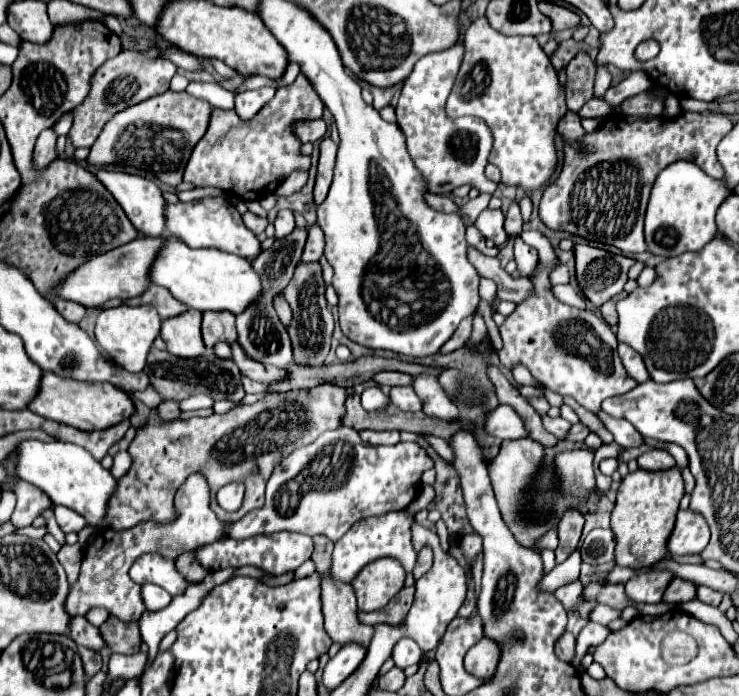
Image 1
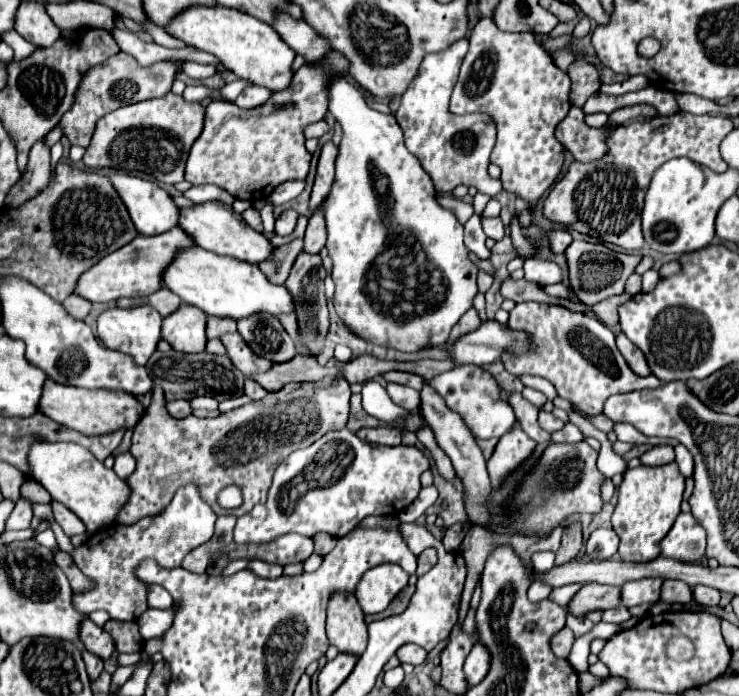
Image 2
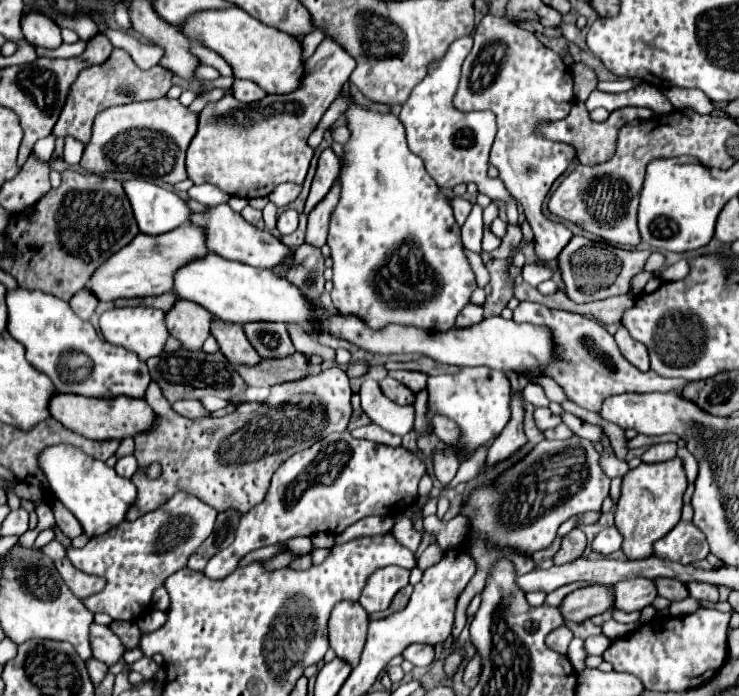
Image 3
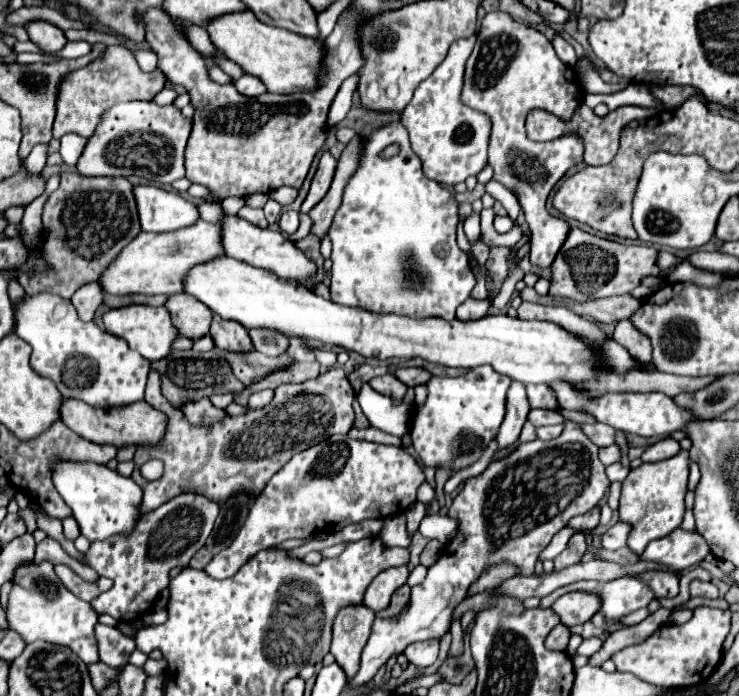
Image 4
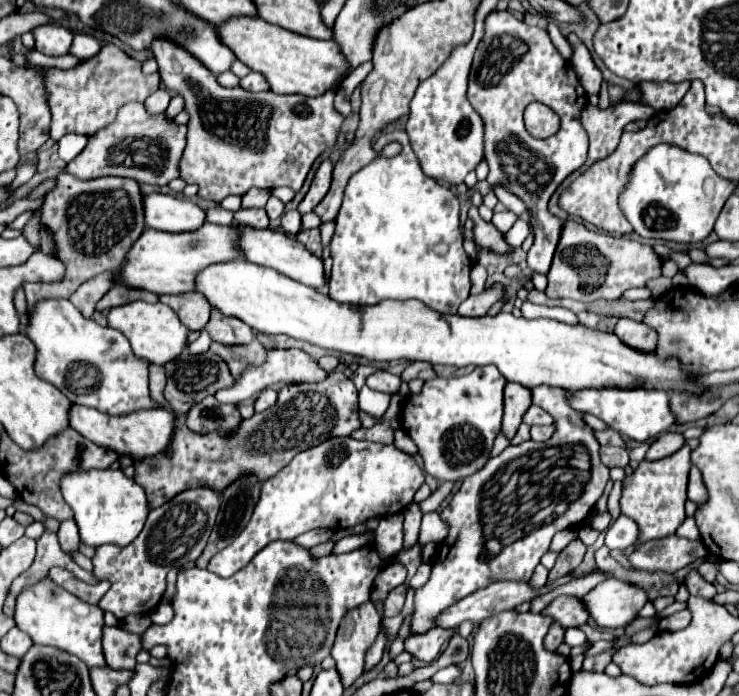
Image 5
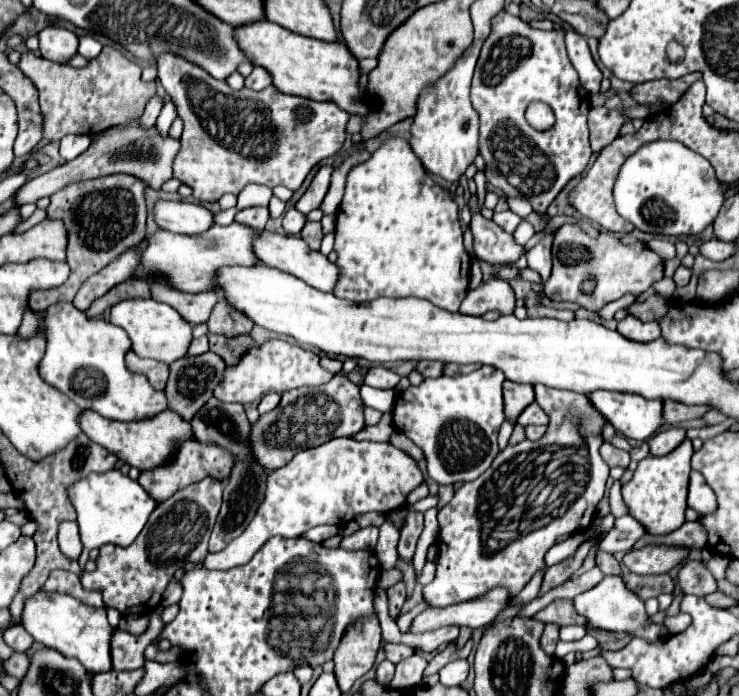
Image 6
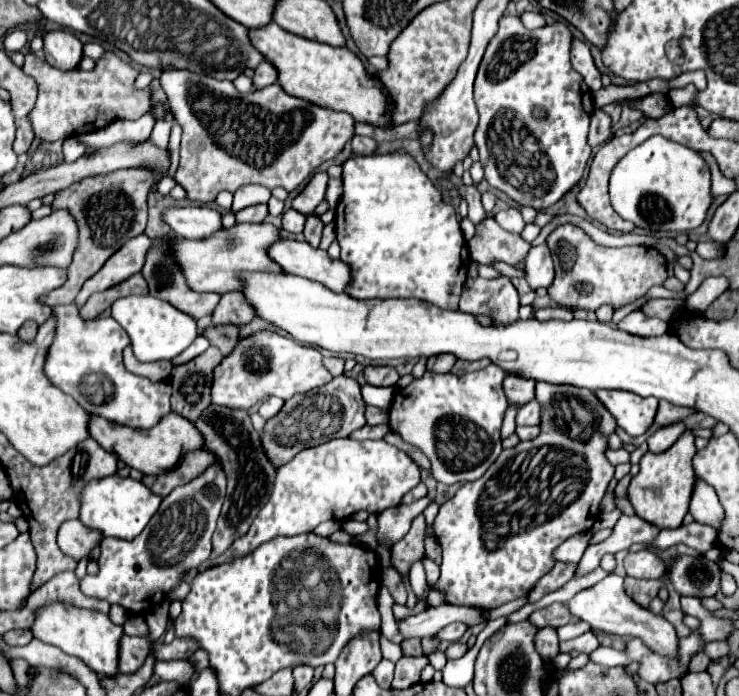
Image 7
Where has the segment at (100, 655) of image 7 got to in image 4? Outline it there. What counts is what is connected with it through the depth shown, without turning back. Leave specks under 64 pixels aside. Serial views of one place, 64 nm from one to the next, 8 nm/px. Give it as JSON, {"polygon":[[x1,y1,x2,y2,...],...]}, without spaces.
{"polygon":[[32,564,16,570,14,590,10,592,8,604,8,624,10,630,18,632,26,642,50,642,58,646,68,646,72,652,84,660,86,664,100,662,98,658,98,642,94,634,94,626,98,624,98,612,84,600,76,598,60,580,56,580,52,564,42,564,40,568,32,568]]}

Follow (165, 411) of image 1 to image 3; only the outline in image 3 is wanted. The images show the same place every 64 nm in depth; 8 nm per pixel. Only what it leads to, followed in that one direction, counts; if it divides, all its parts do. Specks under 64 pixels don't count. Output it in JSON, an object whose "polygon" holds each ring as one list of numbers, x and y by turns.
{"polygon":[[178,400,176,404,172,404,172,408,174,408,178,414,182,414,182,416,186,416,186,418,192,418,192,420,210,416,210,410,206,410,200,400]]}

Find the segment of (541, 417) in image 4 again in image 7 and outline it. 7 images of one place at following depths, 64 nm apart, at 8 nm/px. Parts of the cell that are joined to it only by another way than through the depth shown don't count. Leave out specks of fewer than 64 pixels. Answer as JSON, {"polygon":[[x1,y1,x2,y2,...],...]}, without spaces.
{"polygon":[[530,400,528,404,524,404,524,408,518,410,516,416,516,424,524,424,524,426,536,426,540,424,540,404,536,400]]}

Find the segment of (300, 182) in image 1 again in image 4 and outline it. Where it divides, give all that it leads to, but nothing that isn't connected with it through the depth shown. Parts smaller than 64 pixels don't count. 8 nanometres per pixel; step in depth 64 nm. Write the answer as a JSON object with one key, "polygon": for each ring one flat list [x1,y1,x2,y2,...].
{"polygon":[[280,186,280,188,276,188,276,190,270,192,270,198,274,198,276,202,280,202,282,206,292,204,296,196,298,196,298,190,296,188,290,188,290,186]]}

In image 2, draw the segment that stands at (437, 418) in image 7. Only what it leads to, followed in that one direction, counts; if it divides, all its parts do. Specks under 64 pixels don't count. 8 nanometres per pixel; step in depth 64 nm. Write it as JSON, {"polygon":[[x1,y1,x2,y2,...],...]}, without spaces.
{"polygon":[[456,366,454,370,428,380,428,384,436,390,436,394,444,398,446,406,452,412,462,416,462,420,466,422,474,438,482,438,482,440,492,438,492,436,500,438,516,422,512,406,508,404,508,400,502,398,502,392,504,392,502,386,496,382,496,378,490,372,478,366]]}

